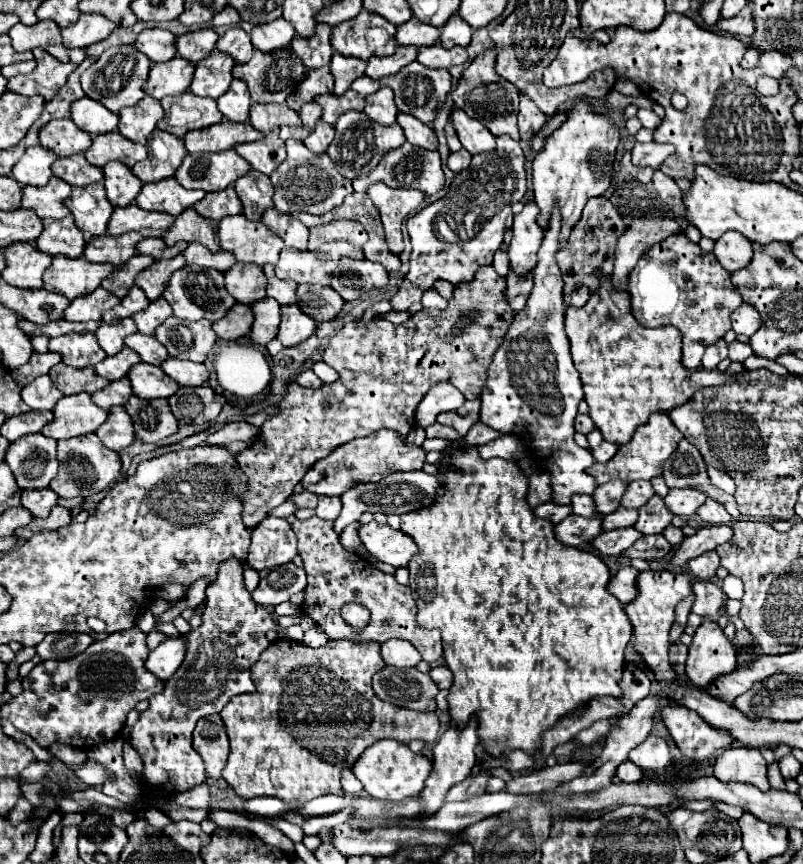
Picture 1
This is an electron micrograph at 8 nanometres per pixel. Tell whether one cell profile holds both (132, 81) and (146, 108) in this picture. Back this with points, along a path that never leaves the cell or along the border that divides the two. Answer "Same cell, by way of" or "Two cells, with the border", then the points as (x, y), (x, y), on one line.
Two cells, with the border (118, 114), (120, 110), (123, 110), (123, 107), (136, 105), (146, 94)

